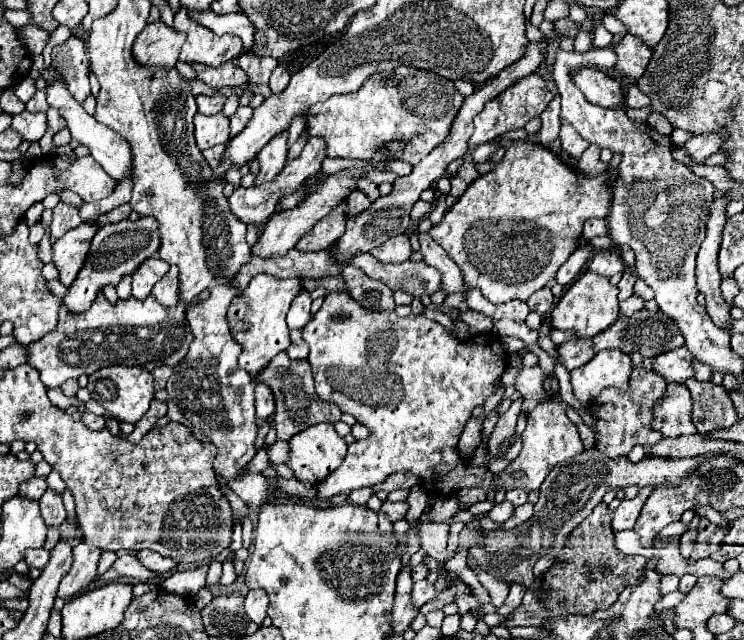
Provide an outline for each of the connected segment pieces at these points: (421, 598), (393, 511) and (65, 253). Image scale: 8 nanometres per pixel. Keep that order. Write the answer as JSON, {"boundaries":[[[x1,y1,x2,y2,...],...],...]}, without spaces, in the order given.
{"boundaries":[[[418,581,414,583,414,591,412,591,412,601,416,607,422,607,424,603,432,601,436,597,436,587,430,581]],[[386,501,386,503,382,503,382,509,380,511,384,511,390,517,390,521,394,523,394,521,406,517,408,503,406,501,402,501,402,503,390,503,390,501]],[[82,223,80,227,70,229,52,245,52,263,58,269,58,281,62,285,68,287,76,279,76,273,80,271,80,265,84,265,88,245,96,235,96,229,98,225]]]}

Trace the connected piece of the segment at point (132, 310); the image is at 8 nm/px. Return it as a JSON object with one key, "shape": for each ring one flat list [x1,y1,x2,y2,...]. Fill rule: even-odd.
{"shape":[[100,293,96,303,84,313,74,315,60,309,58,327,40,341,28,345,28,365,38,369,46,387,60,387,66,379,92,375,106,365,136,365,146,371,152,371,160,365,174,367,186,357,194,339,186,321,186,309,188,305,184,301,170,309,160,305,154,297,148,297,148,301,136,301,134,297,128,301,120,299,116,305,112,305],[88,329,100,329,102,333,112,333,112,337,96,337,96,331],[158,333,162,333,162,337,156,337]]}

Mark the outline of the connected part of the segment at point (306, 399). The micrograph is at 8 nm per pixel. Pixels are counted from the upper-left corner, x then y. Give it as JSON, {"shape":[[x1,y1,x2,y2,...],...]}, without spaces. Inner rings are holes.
{"shape":[[280,353,278,357,274,357,274,361,268,365,268,369,264,369,264,373,260,373,260,377,256,377,256,381,270,385,270,389,274,391,274,397,276,397,274,427,278,431,278,439,288,441,292,435,296,435,296,433,300,433,306,427,316,425,316,423,340,421,342,411,332,403,324,403,316,395,308,361,292,361,292,359,288,359,286,353]]}

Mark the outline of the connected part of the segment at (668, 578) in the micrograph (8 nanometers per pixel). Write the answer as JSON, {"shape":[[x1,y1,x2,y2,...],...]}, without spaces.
{"shape":[[662,575,660,583,661,595,664,596,678,589,680,578,675,575]]}

